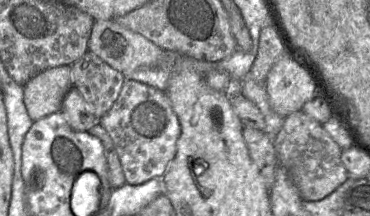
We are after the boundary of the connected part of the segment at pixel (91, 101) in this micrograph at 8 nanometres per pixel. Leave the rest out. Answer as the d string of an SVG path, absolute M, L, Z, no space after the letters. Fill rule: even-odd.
M89 50L71 65L71 76L72 86L80 92L90 111L97 118L101 118L110 110L125 81L121 72L112 68Z

